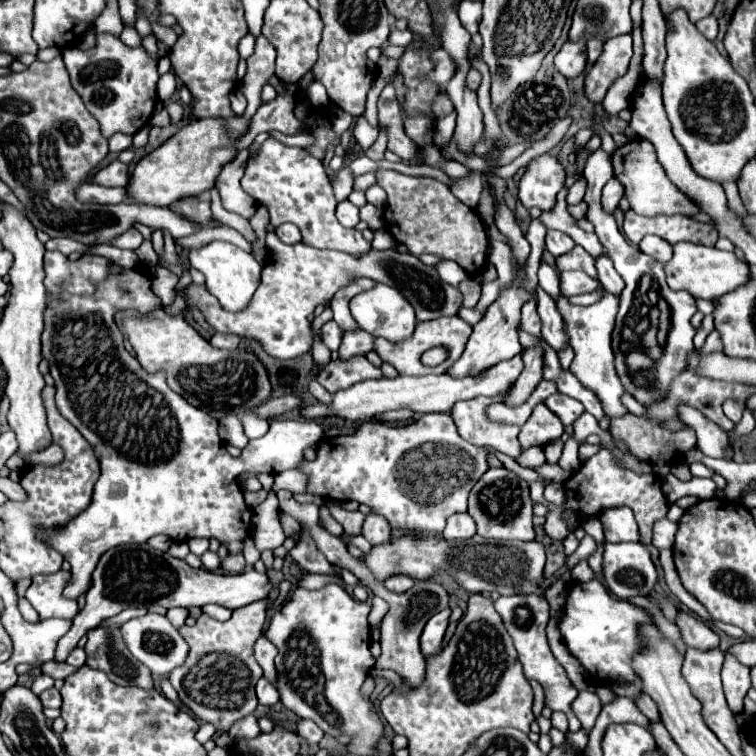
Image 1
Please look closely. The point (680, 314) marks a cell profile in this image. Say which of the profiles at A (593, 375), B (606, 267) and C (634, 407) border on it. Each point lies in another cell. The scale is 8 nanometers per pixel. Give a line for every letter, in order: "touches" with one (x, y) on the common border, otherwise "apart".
A: touches (611, 347)
B: touches (617, 272)
C: touches (635, 399)

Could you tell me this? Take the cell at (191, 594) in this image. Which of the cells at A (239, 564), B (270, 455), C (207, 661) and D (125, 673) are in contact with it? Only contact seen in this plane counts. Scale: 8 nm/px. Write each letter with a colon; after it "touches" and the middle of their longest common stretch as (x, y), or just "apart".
A: touches (233, 573)
B: touches (103, 553)
C: touches (250, 602)
D: touches (92, 628)

